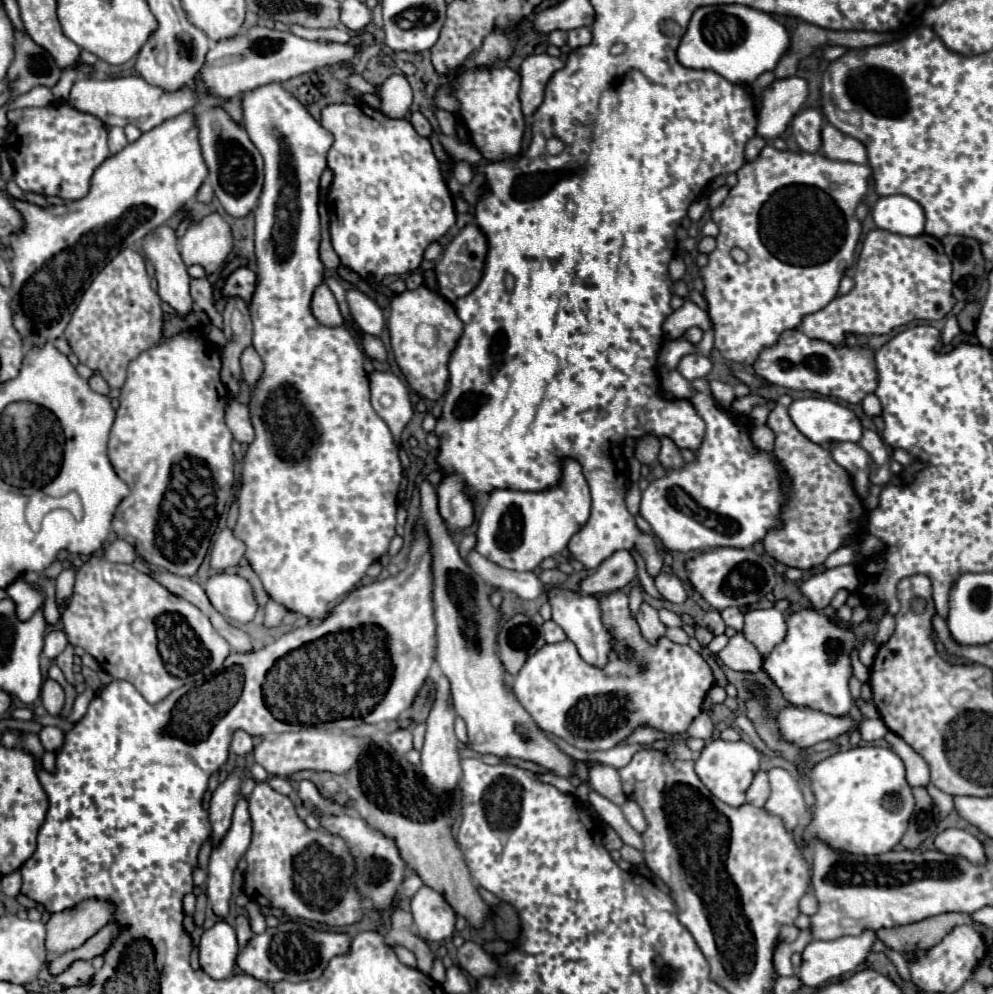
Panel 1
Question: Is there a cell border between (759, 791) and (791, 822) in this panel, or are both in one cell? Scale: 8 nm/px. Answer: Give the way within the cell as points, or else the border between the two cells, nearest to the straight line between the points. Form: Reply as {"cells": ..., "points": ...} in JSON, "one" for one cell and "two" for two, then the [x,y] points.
{"cells":"two","points":[[764,808],[765,803],[769,800],[770,797],[770,785],[768,780],[767,769]]}

